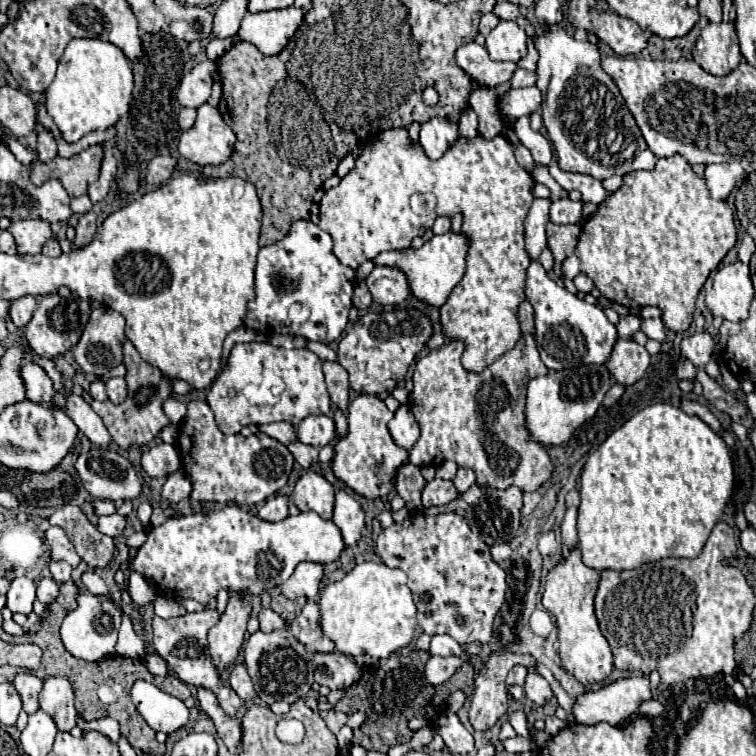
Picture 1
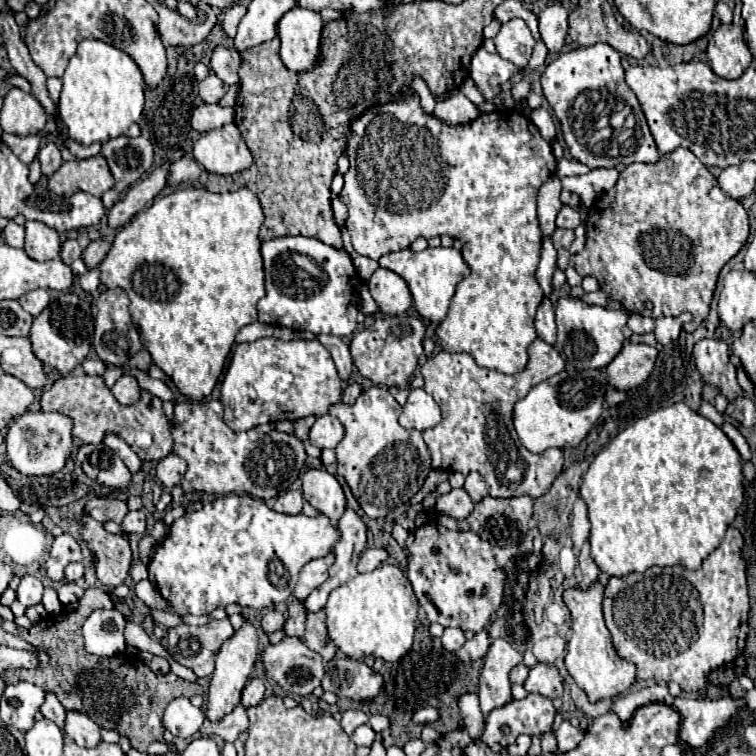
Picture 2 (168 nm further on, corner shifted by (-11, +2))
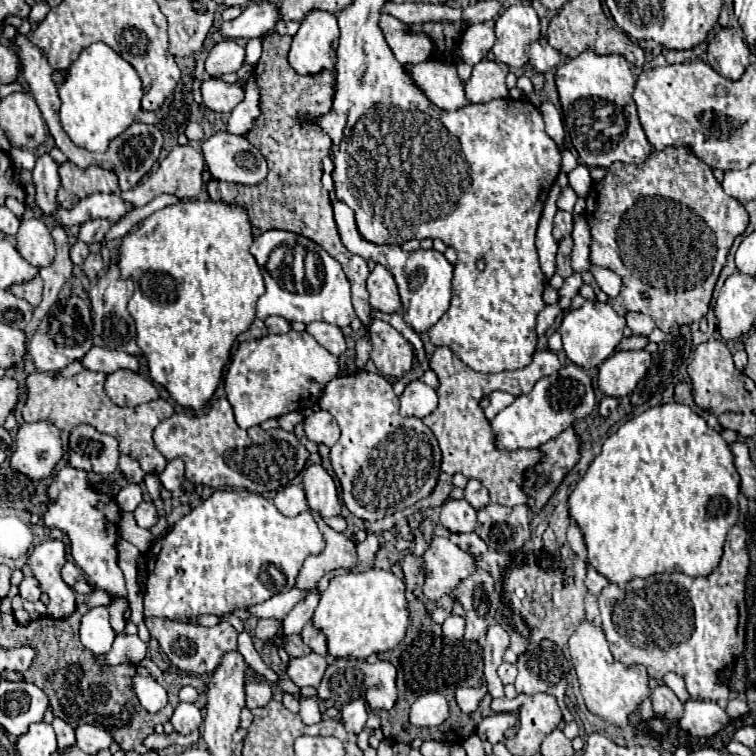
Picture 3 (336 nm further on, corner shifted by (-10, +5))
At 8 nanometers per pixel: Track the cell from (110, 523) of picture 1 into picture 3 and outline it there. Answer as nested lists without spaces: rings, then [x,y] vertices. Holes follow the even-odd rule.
[[[142,502],[136,510],[134,510],[134,518],[136,518],[136,524],[140,528],[152,528],[158,520],[158,512],[154,508],[152,502]]]

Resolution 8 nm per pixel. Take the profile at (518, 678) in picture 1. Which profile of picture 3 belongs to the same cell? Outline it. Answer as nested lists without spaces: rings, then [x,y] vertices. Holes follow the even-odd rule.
[[[504,662],[504,664],[498,668],[498,676],[500,676],[500,680],[502,680],[504,684],[514,684],[514,678],[516,678],[516,666]]]

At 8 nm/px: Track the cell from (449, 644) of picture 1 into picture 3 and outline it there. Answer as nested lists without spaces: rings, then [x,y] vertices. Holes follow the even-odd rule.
[[[450,614],[442,624],[442,632],[448,640],[460,640],[464,636],[464,618]]]

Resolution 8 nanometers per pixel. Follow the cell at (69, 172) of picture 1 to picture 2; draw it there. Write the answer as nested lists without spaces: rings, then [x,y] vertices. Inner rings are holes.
[[[103,157],[67,161],[59,167],[57,173],[49,177],[49,191],[61,197],[71,197],[77,191],[101,197],[113,185],[113,175]]]

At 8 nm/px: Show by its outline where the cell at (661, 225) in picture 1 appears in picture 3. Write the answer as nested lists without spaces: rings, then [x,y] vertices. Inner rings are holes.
[[[668,146],[668,148],[660,150],[660,152],[654,150],[654,152],[652,152],[652,154],[650,154],[642,164],[622,164],[622,162],[614,162],[614,166],[608,168],[608,176],[606,176],[600,184],[594,184],[594,186],[592,186],[590,196],[586,198],[586,202],[588,202],[588,206],[586,206],[584,216],[586,216],[588,224],[590,224],[590,234],[592,234],[592,244],[590,244],[590,262],[596,264],[596,266],[610,268],[610,270],[614,270],[614,272],[622,278],[622,290],[620,290],[620,296],[612,300],[612,298],[604,298],[604,292],[598,288],[598,284],[596,284],[596,280],[594,280],[592,274],[582,276],[584,284],[588,284],[588,286],[594,288],[596,298],[598,298],[600,302],[606,300],[606,302],[608,302],[608,304],[618,312],[618,314],[622,314],[622,316],[626,316],[628,312],[642,312],[642,314],[648,314],[648,316],[654,318],[656,326],[662,328],[664,332],[678,330],[678,328],[684,326],[684,324],[700,322],[700,318],[702,318],[702,316],[708,312],[708,308],[710,308],[712,290],[714,290],[714,286],[716,286],[716,280],[718,280],[718,274],[720,274],[722,266],[725,266],[726,264],[728,250],[732,248],[734,238],[740,236],[740,234],[746,230],[746,226],[748,226],[748,212],[744,210],[744,206],[742,206],[738,200],[728,198],[728,196],[724,194],[722,184],[720,184],[720,182],[714,178],[714,174],[712,174],[712,168],[710,168],[708,164],[704,164],[700,158],[696,158],[688,146],[676,146],[676,148],[674,148],[674,146]],[[644,196],[662,196],[662,198],[666,198],[666,200],[674,200],[674,202],[662,202],[662,198],[644,198]],[[640,198],[642,198],[642,202],[638,202]],[[706,226],[708,226],[714,234],[710,234],[710,230],[706,230]],[[618,246],[622,246],[622,258],[620,258]],[[624,262],[626,262],[626,266],[624,266]],[[642,292],[648,292],[650,298],[648,298],[648,300],[642,298]]]

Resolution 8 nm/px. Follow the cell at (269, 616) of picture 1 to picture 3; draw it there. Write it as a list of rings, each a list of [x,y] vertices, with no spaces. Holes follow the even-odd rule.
[[[260,618],[258,624],[256,624],[254,634],[256,634],[260,640],[270,640],[270,638],[276,636],[278,628],[280,628],[280,622],[278,622],[276,618]]]

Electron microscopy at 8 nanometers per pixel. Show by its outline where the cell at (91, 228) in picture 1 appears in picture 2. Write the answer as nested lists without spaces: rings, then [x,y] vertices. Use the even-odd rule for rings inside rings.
[[[105,239],[91,241],[89,247],[83,251],[83,261],[85,261],[85,265],[87,265],[89,269],[95,269],[95,267],[103,261],[103,257],[109,253],[109,249],[111,249],[111,245],[109,245]]]

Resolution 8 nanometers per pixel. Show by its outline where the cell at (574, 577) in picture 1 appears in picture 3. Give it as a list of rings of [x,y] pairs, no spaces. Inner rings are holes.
[[[584,620],[576,626],[576,632],[572,634],[572,638],[568,642],[568,648],[570,648],[570,660],[574,664],[586,708],[592,714],[604,718],[606,722],[610,722],[614,726],[626,726],[628,716],[650,694],[646,668],[638,666],[638,664],[624,666],[622,662],[614,660],[612,654],[610,654],[604,630],[596,624],[588,622],[588,620]]]

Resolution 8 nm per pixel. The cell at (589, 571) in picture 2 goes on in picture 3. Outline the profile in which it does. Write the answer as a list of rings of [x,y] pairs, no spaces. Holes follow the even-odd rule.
[[[588,564],[588,574],[586,574],[586,580],[584,580],[586,588],[594,594],[598,594],[606,584],[608,584],[608,578],[604,578],[600,572],[596,572],[590,564]]]

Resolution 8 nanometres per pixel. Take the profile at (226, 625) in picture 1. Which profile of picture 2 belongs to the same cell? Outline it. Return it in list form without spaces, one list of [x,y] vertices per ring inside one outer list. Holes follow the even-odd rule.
[[[247,621],[239,631],[235,631],[235,635],[223,643],[223,647],[217,653],[215,659],[215,673],[209,681],[209,695],[207,695],[207,703],[205,703],[205,717],[209,721],[221,721],[227,713],[231,713],[239,701],[241,701],[241,691],[253,671],[257,659],[257,633],[255,627]]]

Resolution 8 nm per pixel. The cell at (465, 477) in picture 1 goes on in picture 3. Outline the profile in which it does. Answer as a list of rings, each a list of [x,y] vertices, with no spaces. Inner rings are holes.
[[[470,478],[466,488],[464,488],[464,498],[478,510],[482,506],[486,506],[490,500],[488,500],[488,490],[482,486],[480,480],[476,478]]]

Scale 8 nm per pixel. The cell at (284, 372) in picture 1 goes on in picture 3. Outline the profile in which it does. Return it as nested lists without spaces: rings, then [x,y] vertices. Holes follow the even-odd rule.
[[[290,330],[286,334],[266,334],[262,338],[242,342],[228,366],[224,390],[228,402],[232,404],[236,424],[248,430],[268,418],[278,418],[308,406],[314,408],[326,384],[338,376],[340,364],[334,354],[310,338],[308,332]]]

